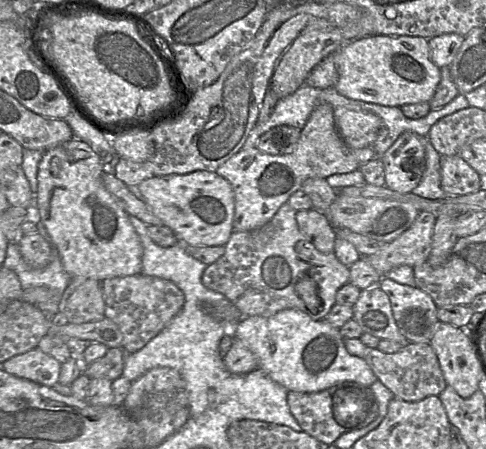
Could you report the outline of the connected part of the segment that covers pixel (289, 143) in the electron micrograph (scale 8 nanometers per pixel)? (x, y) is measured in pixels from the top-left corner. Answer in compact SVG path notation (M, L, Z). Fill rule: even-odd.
M287 125L276 126L263 133L255 148L270 155L285 155L293 152L302 129Z

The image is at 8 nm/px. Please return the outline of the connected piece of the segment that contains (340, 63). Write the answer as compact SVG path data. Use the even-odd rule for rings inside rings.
M367 36L354 40L339 48L333 54L338 80L334 88L339 94L357 101L389 107L430 102L441 79L440 68L430 57L428 40L411 36Z

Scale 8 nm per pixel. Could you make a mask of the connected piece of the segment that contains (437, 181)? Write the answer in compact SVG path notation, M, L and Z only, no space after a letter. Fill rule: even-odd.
M424 136L424 138L426 166L420 183L412 190L411 193L430 200L442 199L446 196L446 194L441 187L441 155L434 149L428 140L428 137Z

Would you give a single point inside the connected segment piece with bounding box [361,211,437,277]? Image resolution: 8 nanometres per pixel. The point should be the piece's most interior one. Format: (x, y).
(412, 248)

